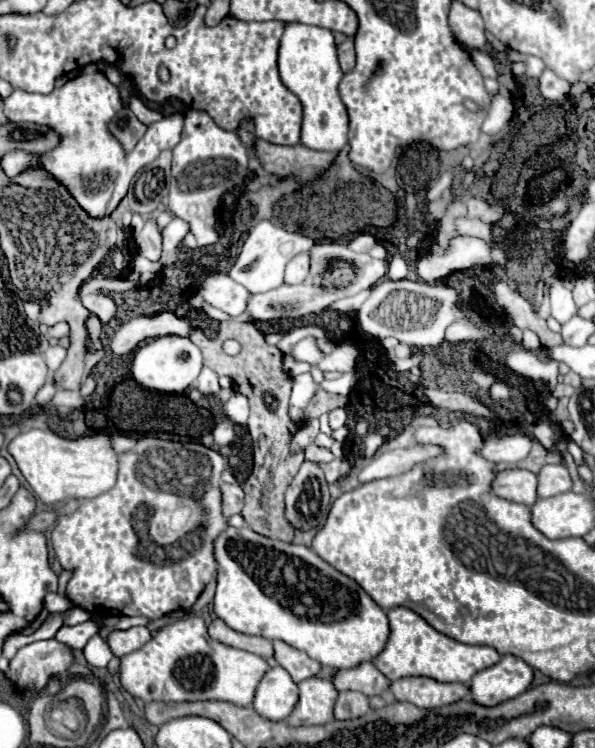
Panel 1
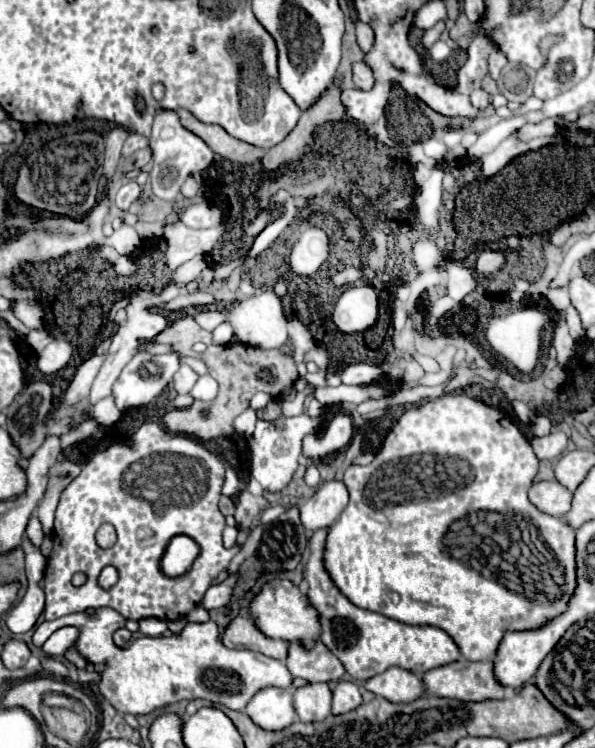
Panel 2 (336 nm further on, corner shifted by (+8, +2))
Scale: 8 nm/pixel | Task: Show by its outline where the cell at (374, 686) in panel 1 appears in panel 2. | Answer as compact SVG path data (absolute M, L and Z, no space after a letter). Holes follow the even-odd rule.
M392 666L382 674L376 674L366 684L366 690L386 698L394 704L408 704L424 694L424 682L410 670Z

